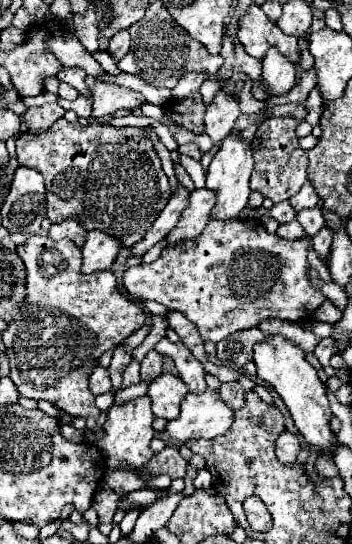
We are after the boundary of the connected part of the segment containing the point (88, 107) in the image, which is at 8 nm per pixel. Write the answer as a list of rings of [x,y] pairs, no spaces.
[[[79,96],[75,101],[68,101],[63,98],[59,98],[57,103],[61,105],[65,110],[73,110],[78,117],[84,117],[89,119],[92,113],[93,99],[87,99],[83,96]]]

